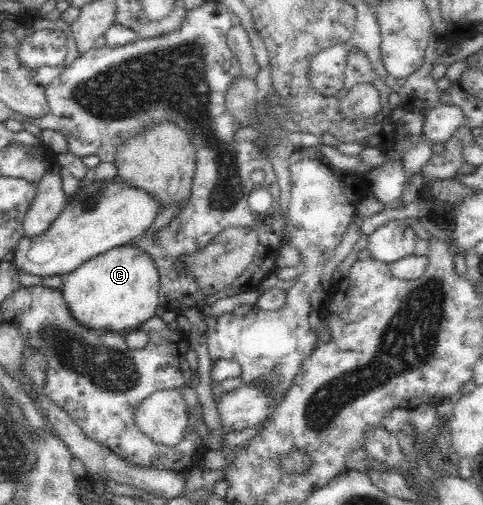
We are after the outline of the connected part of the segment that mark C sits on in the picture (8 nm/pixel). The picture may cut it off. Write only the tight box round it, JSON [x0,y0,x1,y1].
[61,242,160,332]

